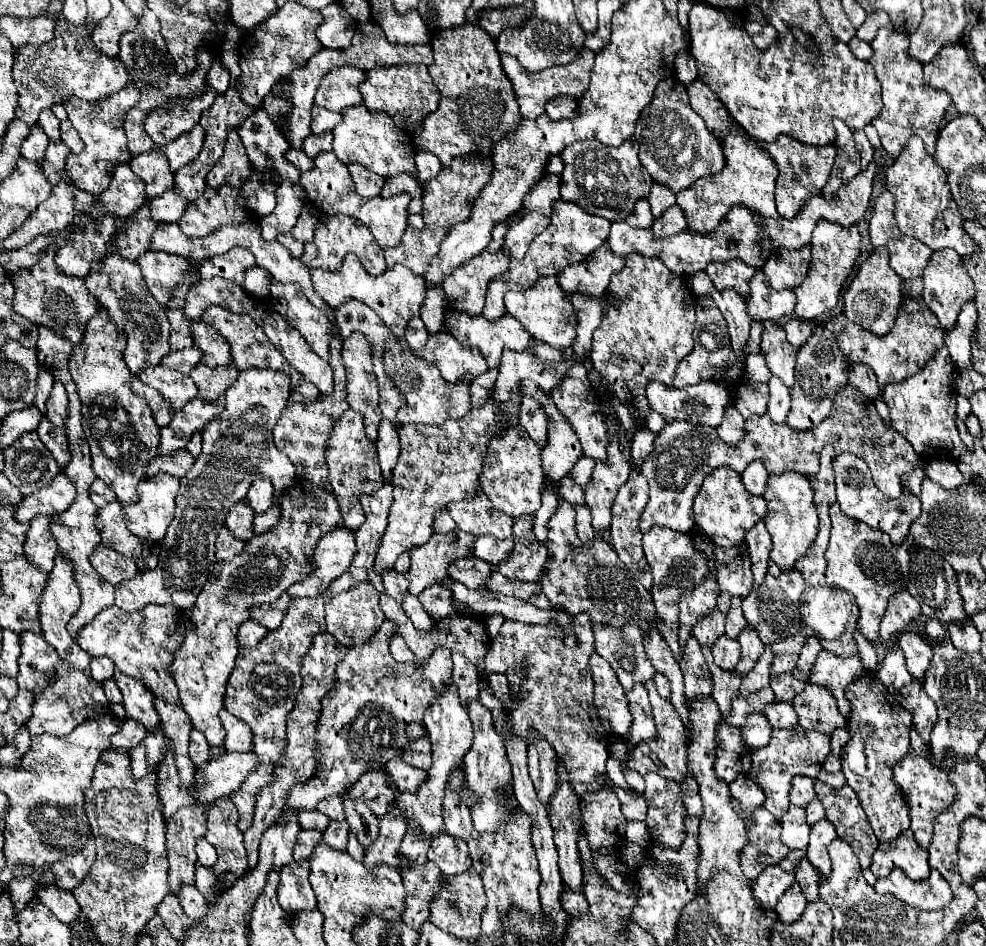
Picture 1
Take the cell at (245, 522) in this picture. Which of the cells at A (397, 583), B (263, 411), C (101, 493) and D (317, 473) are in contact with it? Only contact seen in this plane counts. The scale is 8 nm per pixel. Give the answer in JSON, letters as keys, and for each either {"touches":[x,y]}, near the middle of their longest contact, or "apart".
{"A":"apart","B":{"touches":[230,506]},"C":"apart","D":"apart"}

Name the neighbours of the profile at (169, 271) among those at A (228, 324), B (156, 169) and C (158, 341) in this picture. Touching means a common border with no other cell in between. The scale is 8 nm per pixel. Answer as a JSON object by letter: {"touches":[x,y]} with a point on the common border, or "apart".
{"A":"apart","B":"apart","C":{"touches":[146,286]}}

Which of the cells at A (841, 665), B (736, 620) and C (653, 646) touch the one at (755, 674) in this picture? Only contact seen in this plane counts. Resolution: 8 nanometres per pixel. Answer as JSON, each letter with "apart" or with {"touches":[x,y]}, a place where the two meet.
{"A":"apart","B":"apart","C":"apart"}

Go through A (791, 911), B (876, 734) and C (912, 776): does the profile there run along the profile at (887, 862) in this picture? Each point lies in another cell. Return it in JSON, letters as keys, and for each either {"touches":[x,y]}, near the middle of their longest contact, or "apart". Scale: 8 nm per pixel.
{"A":"apart","B":{"touches":[895,837]},"C":{"touches":[916,840]}}

